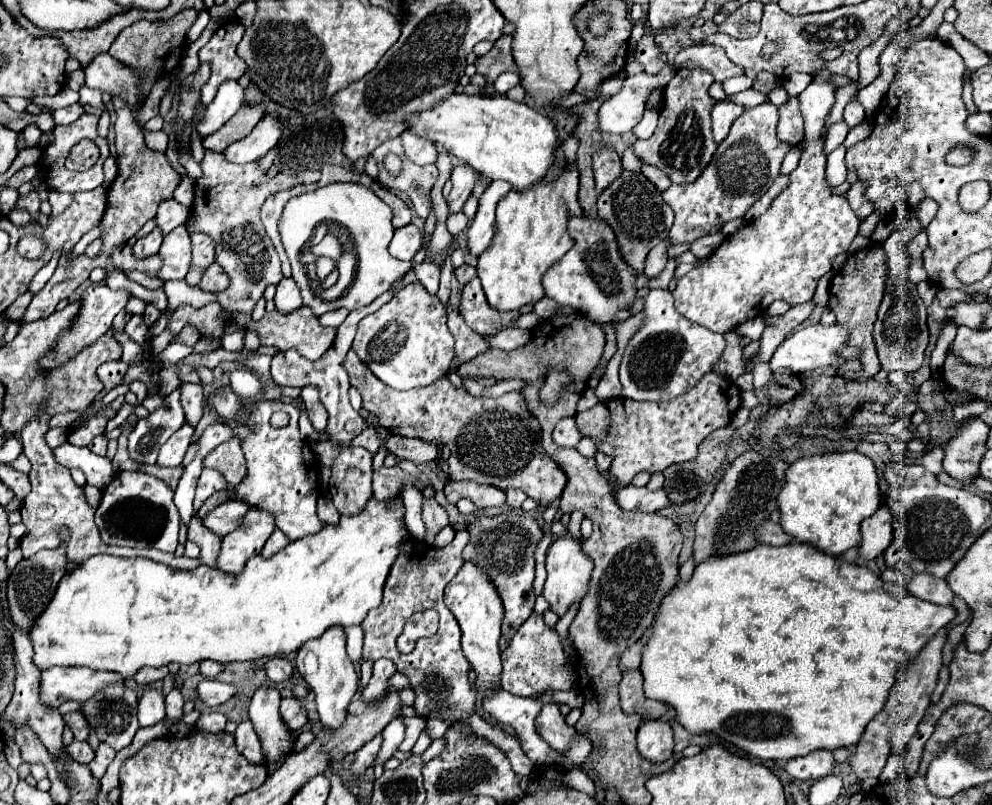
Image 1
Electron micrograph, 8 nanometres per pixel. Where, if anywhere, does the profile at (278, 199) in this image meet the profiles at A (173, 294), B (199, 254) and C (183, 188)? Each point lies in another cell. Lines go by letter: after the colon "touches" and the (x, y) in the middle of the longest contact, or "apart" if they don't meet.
A: touches (266, 231)
B: apart
C: apart

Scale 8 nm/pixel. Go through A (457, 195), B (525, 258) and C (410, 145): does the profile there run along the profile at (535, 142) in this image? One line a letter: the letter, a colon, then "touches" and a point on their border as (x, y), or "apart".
A: touches (471, 166)
B: touches (527, 188)
C: touches (423, 136)

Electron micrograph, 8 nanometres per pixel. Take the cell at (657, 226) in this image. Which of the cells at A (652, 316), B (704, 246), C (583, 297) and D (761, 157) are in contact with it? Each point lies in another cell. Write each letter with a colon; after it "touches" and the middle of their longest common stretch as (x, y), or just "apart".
A: apart
B: apart
C: touches (618, 245)
D: touches (673, 213)

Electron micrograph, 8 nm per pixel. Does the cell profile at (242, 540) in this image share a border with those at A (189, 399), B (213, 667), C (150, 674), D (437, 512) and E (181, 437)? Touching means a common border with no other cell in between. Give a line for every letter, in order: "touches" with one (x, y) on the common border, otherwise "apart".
A: apart
B: apart
C: apart
D: apart
E: apart

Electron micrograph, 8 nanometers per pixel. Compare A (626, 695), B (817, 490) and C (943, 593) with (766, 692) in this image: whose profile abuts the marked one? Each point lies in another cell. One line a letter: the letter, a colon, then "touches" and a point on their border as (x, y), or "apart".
A: touches (644, 693)
B: touches (818, 548)
C: touches (924, 599)

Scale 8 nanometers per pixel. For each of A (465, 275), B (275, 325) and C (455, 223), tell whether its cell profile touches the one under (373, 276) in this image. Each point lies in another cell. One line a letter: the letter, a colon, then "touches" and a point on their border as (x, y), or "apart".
A: apart
B: touches (312, 310)
C: apart

